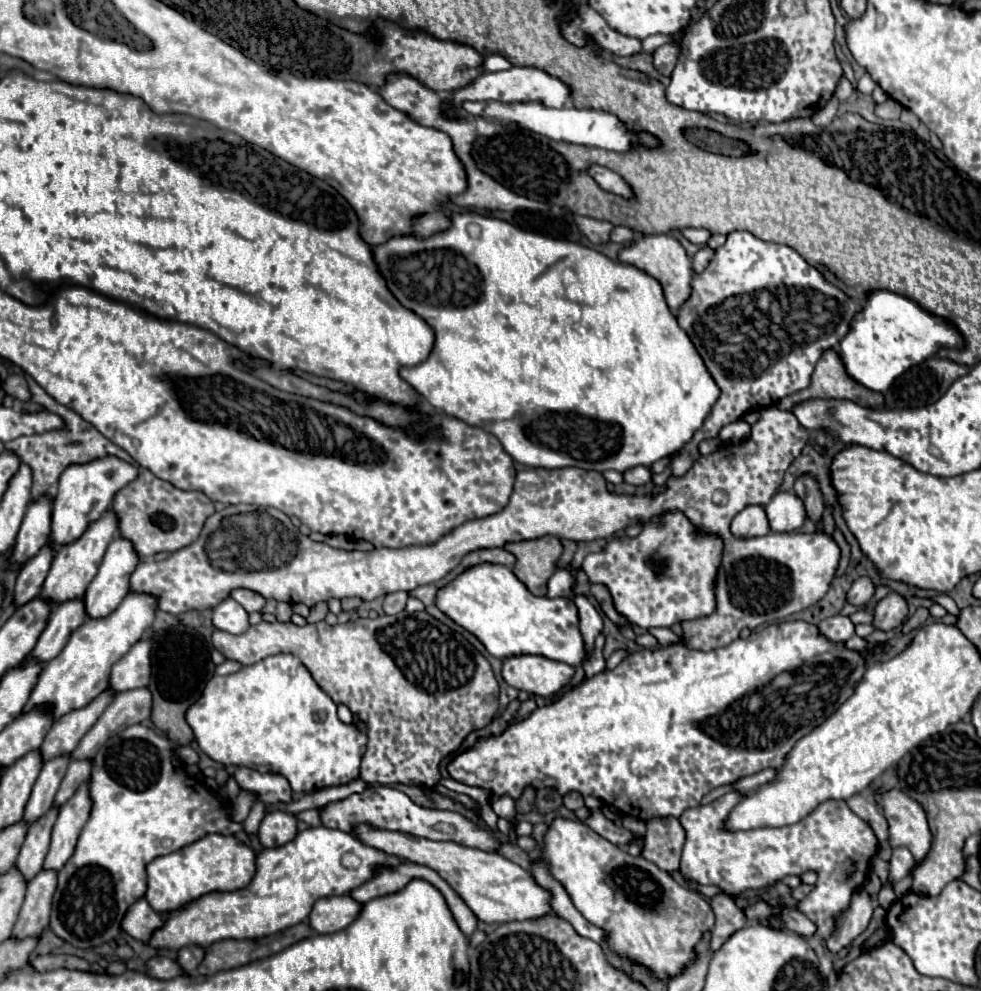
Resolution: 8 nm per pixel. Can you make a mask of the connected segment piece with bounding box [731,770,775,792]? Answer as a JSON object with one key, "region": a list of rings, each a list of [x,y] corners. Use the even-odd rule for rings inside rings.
{"region":[[[763,770],[763,772],[759,772],[759,774],[741,778],[739,782],[733,784],[731,790],[733,790],[733,792],[751,792],[751,790],[755,790],[755,786],[759,786],[759,784],[763,784],[763,782],[767,782],[767,780],[771,780],[773,776],[775,776],[775,770]]]}

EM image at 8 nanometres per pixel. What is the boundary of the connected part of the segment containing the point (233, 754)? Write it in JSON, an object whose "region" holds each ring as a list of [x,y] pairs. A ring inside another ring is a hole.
{"region":[[[291,654],[269,656],[229,676],[213,676],[207,690],[203,690],[203,698],[187,710],[187,722],[199,748],[215,762],[247,766],[259,772],[277,772],[289,780],[293,792],[315,792],[327,786],[349,784],[359,778],[359,764],[367,748],[365,722],[339,722],[335,702],[313,680],[307,666]]]}

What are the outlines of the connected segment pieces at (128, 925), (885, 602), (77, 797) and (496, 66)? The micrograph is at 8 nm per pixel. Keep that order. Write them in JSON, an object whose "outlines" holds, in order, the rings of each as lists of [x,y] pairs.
{"outlines":[[[[141,898],[139,902],[135,902],[135,906],[131,906],[127,918],[123,918],[123,930],[135,940],[147,942],[153,936],[153,932],[163,926],[163,922],[163,916],[157,914],[145,898]]],[[[889,592],[877,606],[875,606],[875,620],[873,626],[877,630],[893,630],[897,626],[903,624],[903,620],[907,618],[907,600],[897,594],[897,592]]],[[[81,784],[79,790],[61,806],[59,818],[53,826],[53,838],[51,848],[45,858],[43,866],[51,866],[59,870],[67,858],[75,852],[75,842],[89,818],[91,812],[91,796],[89,796],[89,784]]],[[[493,54],[493,56],[487,56],[487,58],[485,58],[485,70],[489,70],[489,72],[509,70],[511,66],[513,66],[513,64],[511,64],[507,58],[499,56],[499,54]]]]}

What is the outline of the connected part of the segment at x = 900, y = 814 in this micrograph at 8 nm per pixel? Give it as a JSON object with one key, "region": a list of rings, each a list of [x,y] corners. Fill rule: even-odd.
{"region":[[[897,788],[877,804],[883,808],[883,814],[889,822],[891,846],[907,846],[915,858],[913,868],[919,866],[927,858],[933,842],[927,814],[921,804]]]}

